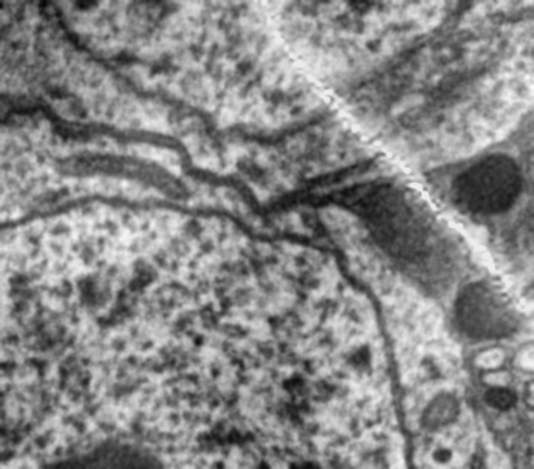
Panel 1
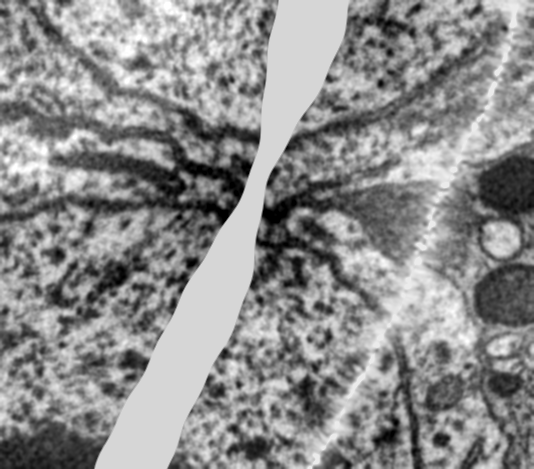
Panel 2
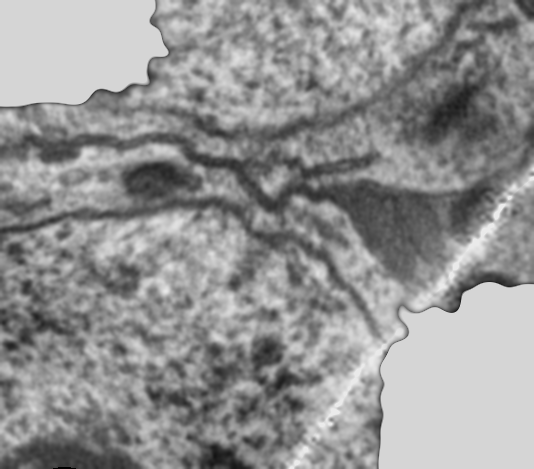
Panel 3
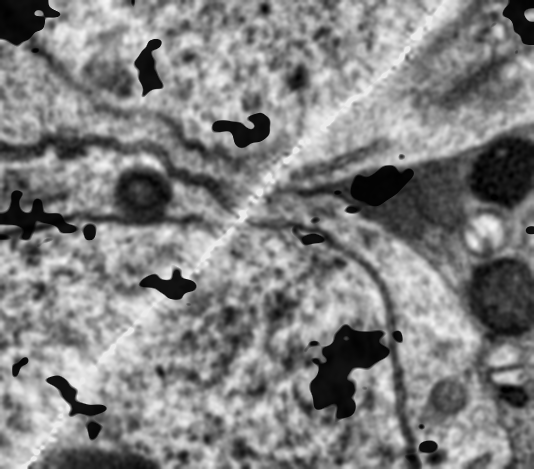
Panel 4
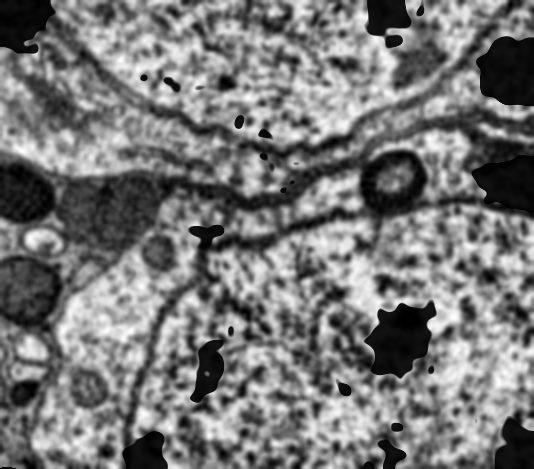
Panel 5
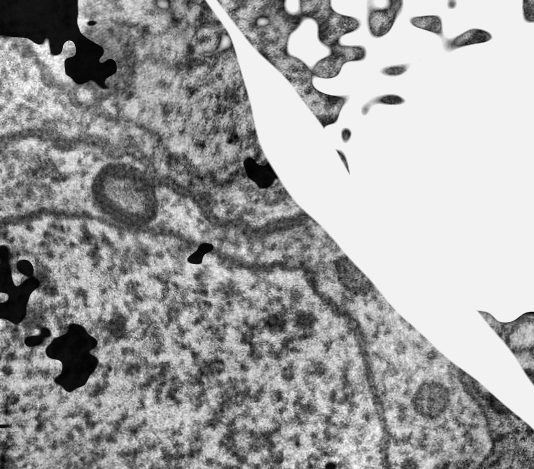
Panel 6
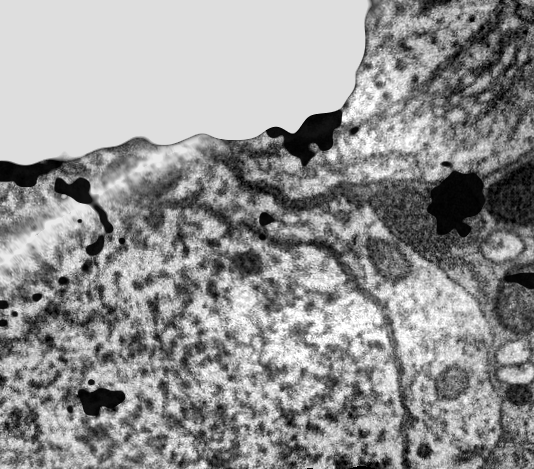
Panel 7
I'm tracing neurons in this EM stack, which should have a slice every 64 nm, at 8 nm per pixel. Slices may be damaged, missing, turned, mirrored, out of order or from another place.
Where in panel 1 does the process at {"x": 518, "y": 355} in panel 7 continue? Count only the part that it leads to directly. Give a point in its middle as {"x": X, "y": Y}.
{"x": 488, "y": 359}

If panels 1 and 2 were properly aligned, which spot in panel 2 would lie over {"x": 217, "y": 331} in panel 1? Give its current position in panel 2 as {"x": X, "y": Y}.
{"x": 238, "y": 345}

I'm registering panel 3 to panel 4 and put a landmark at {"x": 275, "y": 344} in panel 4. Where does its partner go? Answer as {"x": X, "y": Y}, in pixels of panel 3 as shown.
{"x": 264, "y": 375}

